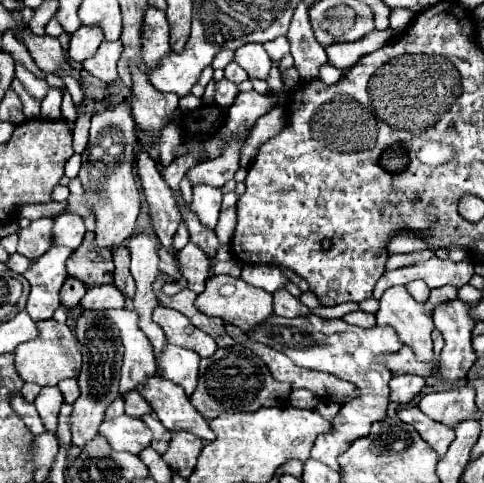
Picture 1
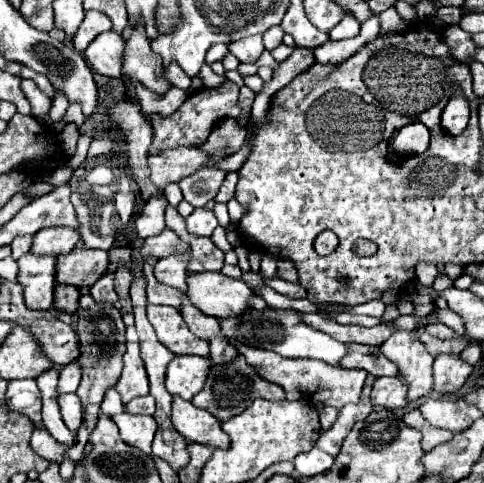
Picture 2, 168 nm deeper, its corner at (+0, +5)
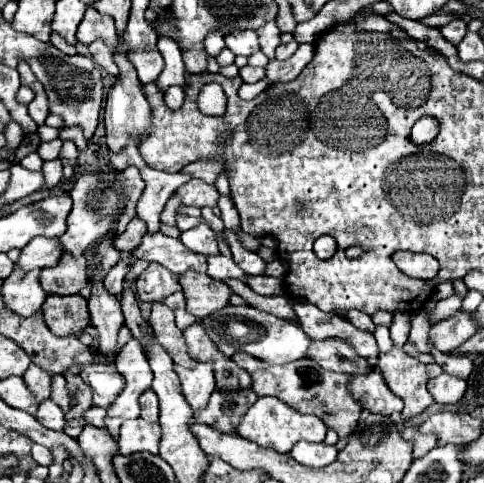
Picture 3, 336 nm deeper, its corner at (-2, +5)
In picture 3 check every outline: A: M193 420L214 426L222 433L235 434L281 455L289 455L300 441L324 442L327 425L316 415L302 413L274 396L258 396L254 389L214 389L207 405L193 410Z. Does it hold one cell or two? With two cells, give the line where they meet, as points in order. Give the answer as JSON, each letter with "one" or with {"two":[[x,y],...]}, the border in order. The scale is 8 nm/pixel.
{"A":{"two":[[259,396],[241,416],[234,430],[236,432]]}}

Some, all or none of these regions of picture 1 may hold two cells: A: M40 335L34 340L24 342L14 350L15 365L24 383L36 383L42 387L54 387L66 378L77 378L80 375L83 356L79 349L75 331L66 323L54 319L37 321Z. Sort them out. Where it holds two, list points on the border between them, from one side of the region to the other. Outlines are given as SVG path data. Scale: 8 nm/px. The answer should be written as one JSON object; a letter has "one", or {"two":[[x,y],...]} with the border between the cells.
{"A":"one"}

